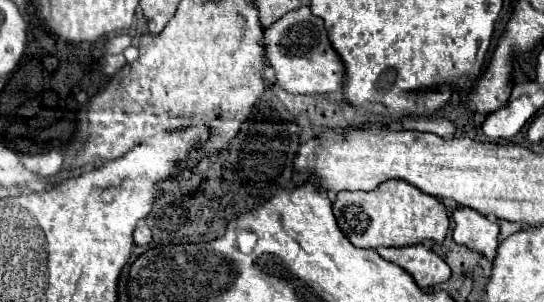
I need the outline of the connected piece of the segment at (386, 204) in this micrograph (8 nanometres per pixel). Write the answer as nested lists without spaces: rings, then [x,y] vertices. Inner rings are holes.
[[[386,180],[372,192],[340,192],[334,202],[334,216],[346,238],[358,248],[380,248],[380,246],[412,246],[424,240],[442,242],[448,232],[448,214],[444,206],[430,194],[418,190],[404,180]]]

